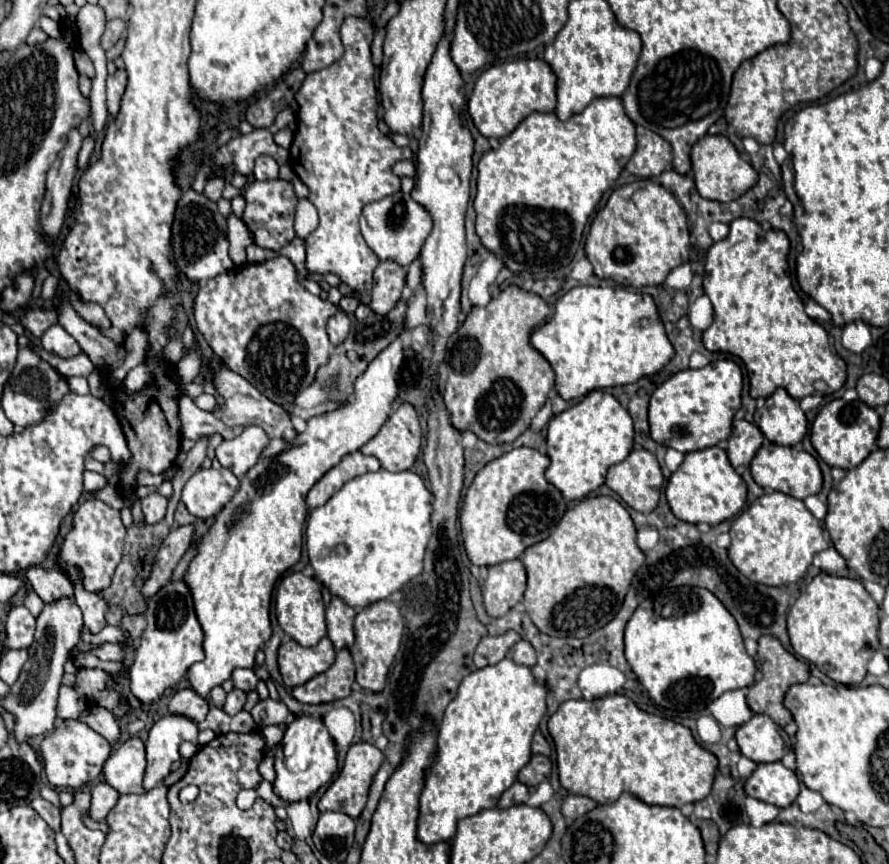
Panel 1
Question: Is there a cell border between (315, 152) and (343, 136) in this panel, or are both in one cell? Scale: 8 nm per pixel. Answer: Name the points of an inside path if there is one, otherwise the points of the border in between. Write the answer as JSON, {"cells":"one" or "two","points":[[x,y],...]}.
{"cells":"one","points":[[331,151]]}

